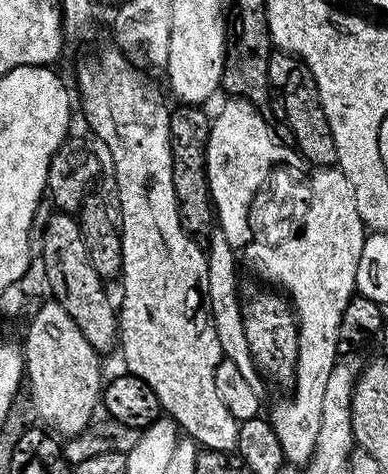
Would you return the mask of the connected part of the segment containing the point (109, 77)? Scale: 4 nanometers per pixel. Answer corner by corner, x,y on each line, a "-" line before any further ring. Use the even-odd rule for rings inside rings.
110,47
111,49
103,49
100,51
96,57
87,57
83,61
83,66
79,69
79,97
77,93
77,101
83,104
83,117
87,120
87,125
91,128
90,132
94,134
94,136
100,137
103,142
109,146
109,151
113,155
113,167
115,168
115,182
117,183
117,187
119,188
119,215
121,218
121,232
123,238
121,239
121,247
123,248
123,272
121,274
121,282
123,281
123,302
118,302
117,305
117,316
119,319
119,336
117,338
117,345
118,348
121,350
123,348
123,361
125,364
126,372
132,373
133,375
137,375
137,379
145,379
145,383
149,383
149,387
153,387
153,395
157,395
157,399
159,400
159,408
162,410
166,416
170,417
172,421
175,422
176,426
186,436
190,437
192,441
195,442
196,445
202,447
203,449
216,449
217,451
221,451
222,453
234,450
235,444
237,443
237,431
239,430
239,422
235,421
233,415
229,413
229,410
223,403
221,403
220,396
217,395
216,384
214,383
214,369
217,367
220,360
224,358
223,356
223,348
221,347
221,343
217,339
217,331
215,330
215,324
213,323
213,319
211,318
211,310
207,303
207,296
209,295
209,275
207,274
207,254
205,252
204,246
202,244
198,245
197,242
194,241
193,238
187,237
187,233
183,230
183,221
179,218
179,212
181,212
181,206
179,204
179,197
175,193
175,188
173,187
173,155
171,154
171,140
169,139
169,123
171,122
171,109
169,105
166,105
163,102
163,97
161,94
158,93
157,90
154,89
153,86
150,85
149,82
146,81
145,78
142,77
141,74
138,73
137,70
134,69
133,66
127,62
128,54
124,52
124,50
118,47

